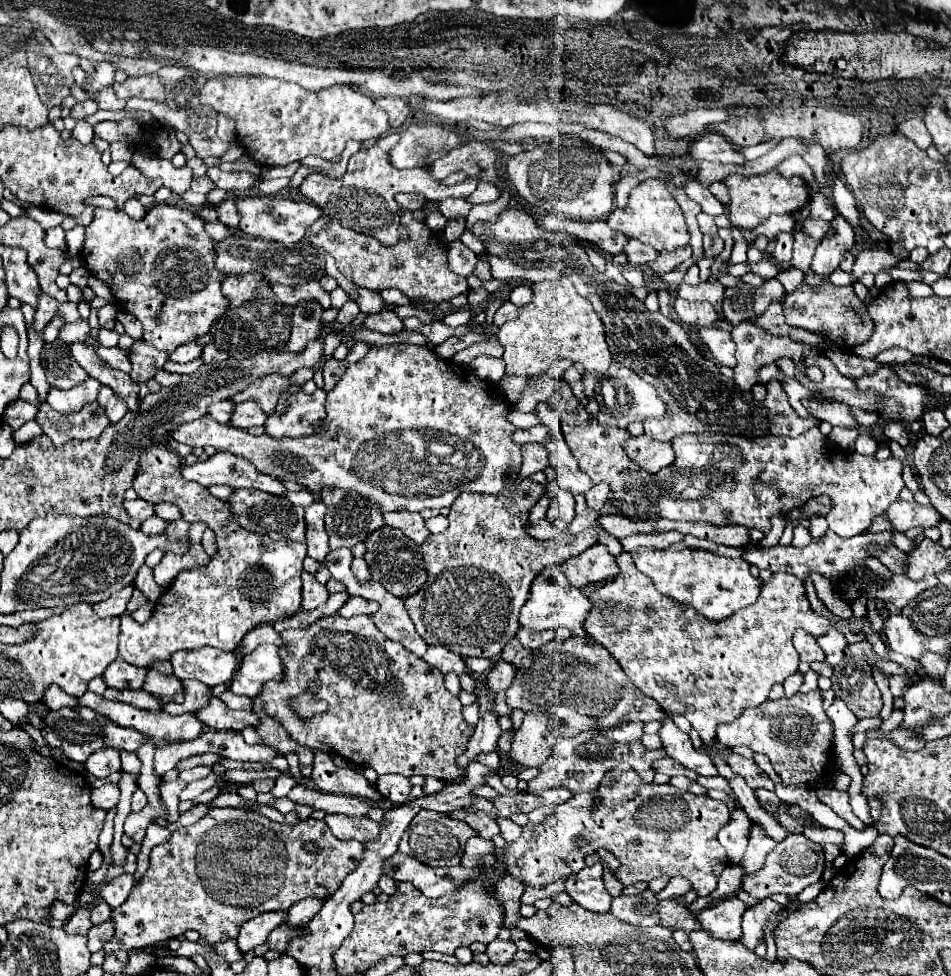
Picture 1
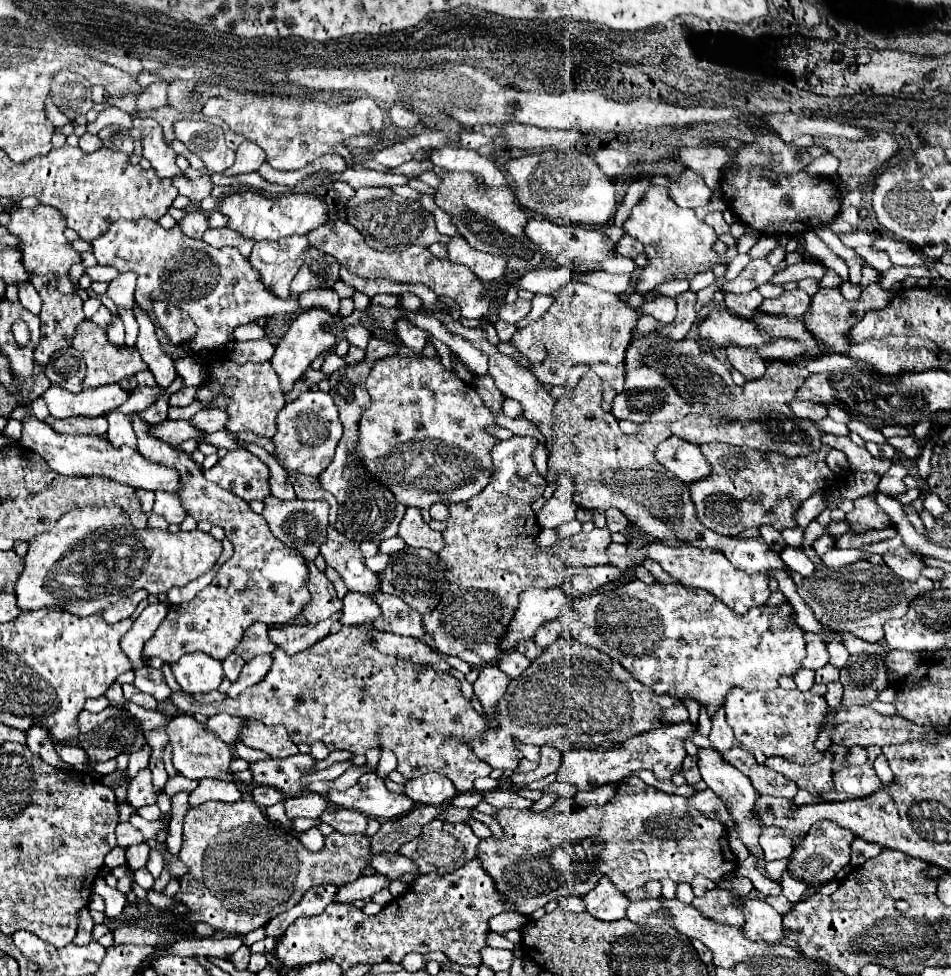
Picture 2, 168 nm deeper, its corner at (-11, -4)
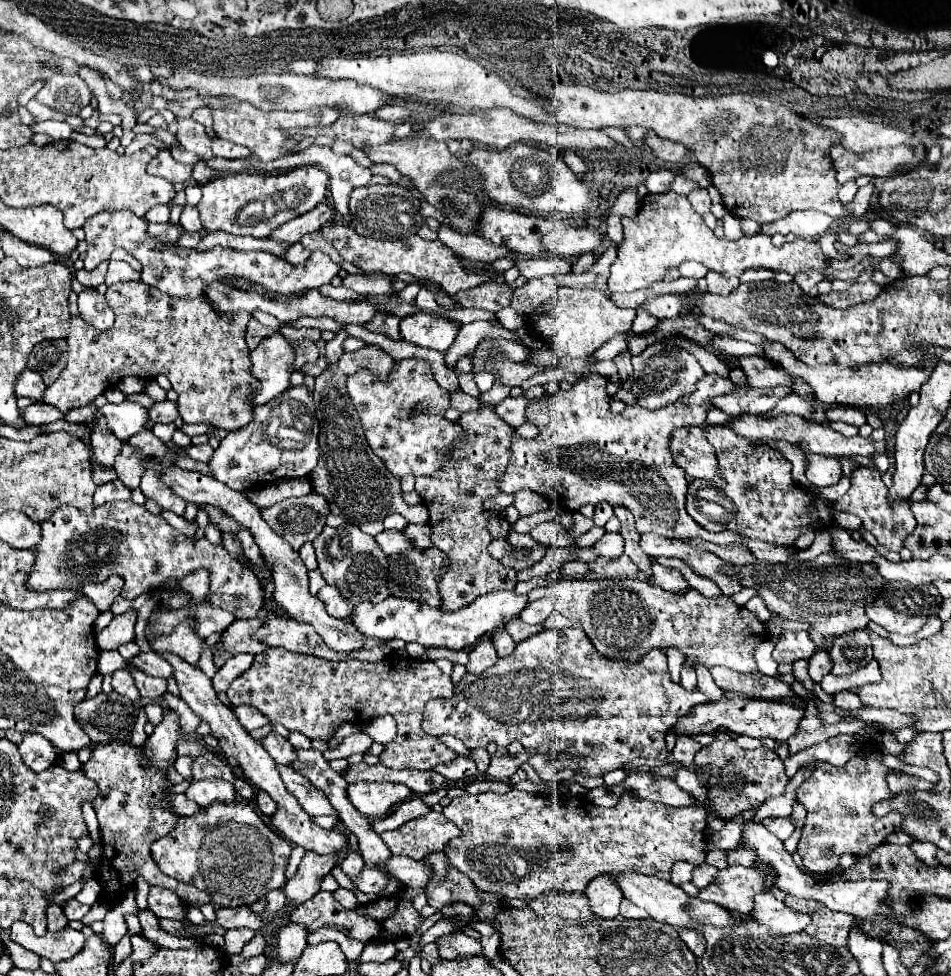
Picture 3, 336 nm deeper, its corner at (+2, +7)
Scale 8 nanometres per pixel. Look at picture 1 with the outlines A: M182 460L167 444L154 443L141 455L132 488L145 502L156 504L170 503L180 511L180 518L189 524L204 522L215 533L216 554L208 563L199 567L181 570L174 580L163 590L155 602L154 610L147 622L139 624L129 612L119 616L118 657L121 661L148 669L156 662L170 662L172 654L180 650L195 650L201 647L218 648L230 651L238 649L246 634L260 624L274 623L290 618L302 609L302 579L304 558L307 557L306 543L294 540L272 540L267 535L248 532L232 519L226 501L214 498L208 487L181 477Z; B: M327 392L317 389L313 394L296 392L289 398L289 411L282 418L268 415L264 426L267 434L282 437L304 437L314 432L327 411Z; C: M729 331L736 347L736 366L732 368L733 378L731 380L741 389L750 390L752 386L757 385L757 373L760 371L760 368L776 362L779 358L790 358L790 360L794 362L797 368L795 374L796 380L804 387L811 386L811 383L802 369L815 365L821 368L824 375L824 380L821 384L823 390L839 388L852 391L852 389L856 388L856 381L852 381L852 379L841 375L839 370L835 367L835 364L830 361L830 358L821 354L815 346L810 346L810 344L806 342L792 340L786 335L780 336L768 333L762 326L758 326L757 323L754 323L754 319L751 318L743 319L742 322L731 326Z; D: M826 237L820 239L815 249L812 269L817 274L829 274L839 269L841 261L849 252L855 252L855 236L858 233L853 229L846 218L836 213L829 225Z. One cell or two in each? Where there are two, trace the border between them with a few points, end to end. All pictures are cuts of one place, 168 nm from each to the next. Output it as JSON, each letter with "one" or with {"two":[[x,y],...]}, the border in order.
{"A":"one","B":"one","C":"one","D":"one"}

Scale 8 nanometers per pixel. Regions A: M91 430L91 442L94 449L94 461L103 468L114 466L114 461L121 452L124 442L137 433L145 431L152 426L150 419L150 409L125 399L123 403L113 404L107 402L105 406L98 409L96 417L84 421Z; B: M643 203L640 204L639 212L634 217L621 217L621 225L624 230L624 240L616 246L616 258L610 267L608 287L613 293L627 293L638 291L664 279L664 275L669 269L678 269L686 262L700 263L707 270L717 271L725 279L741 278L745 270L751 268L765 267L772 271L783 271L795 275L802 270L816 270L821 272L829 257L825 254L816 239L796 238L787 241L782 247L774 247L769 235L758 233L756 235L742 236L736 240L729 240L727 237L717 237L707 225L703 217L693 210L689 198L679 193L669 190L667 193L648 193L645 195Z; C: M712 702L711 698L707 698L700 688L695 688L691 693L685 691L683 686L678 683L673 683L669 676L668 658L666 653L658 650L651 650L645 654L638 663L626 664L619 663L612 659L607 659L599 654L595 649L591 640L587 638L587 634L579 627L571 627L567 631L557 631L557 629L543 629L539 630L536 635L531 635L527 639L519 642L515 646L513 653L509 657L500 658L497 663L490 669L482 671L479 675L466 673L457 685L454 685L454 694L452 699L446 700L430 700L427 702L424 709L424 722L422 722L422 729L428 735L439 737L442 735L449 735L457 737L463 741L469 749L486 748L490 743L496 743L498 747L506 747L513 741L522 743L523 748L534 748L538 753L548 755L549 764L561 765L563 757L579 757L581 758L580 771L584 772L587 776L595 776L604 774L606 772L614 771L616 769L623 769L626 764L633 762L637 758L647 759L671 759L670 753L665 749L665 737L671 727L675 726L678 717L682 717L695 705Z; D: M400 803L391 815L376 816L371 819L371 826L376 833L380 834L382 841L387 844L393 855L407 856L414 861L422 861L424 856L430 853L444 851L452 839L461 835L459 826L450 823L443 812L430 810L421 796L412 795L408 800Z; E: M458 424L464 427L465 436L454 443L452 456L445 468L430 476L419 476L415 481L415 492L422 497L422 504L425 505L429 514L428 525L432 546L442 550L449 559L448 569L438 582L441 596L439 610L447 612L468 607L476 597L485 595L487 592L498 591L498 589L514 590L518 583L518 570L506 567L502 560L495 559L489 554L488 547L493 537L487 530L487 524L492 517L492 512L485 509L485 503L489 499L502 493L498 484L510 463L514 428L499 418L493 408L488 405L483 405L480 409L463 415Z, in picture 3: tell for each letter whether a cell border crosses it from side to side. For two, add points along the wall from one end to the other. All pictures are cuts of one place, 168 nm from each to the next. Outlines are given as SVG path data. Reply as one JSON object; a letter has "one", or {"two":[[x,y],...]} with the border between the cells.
{"A":{"two":[[91,431],[95,420],[101,416],[106,421],[106,426],[123,442]]},"B":"one","C":"one","D":{"two":[[430,810],[422,816],[411,818],[398,827],[384,830],[380,834]]},"E":"one"}

